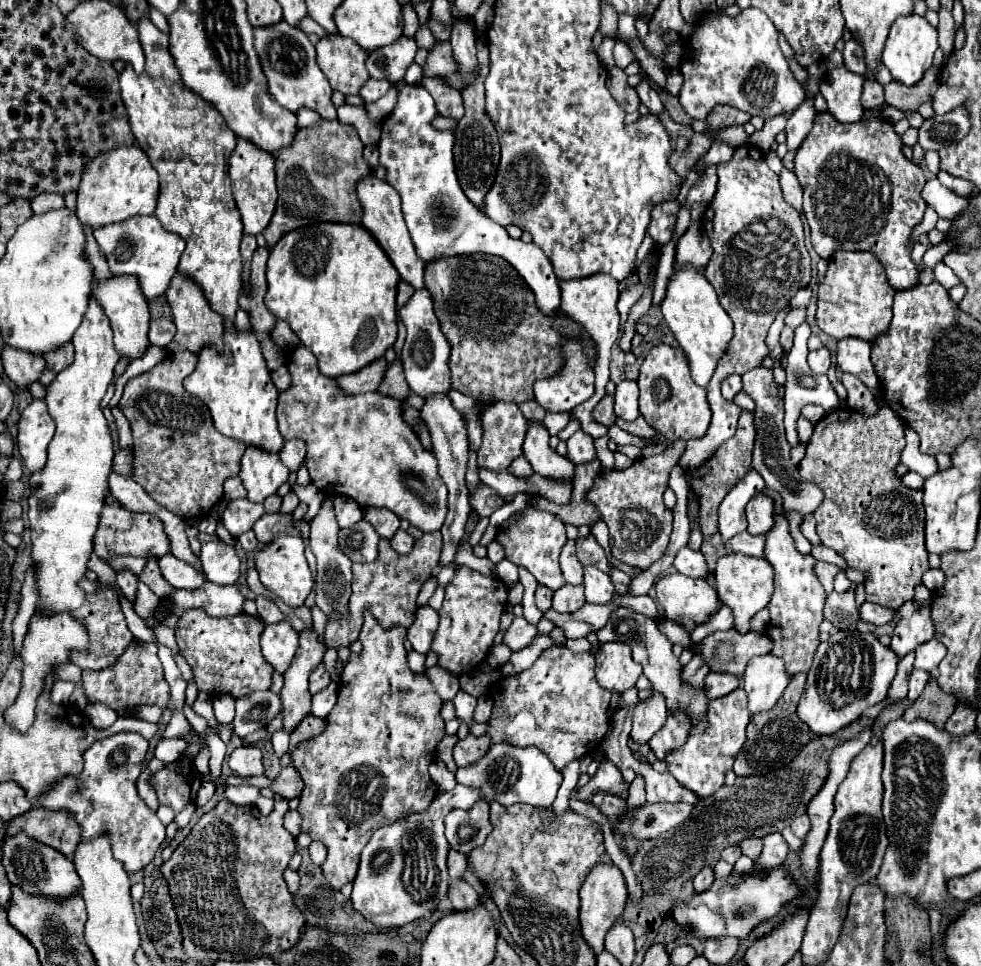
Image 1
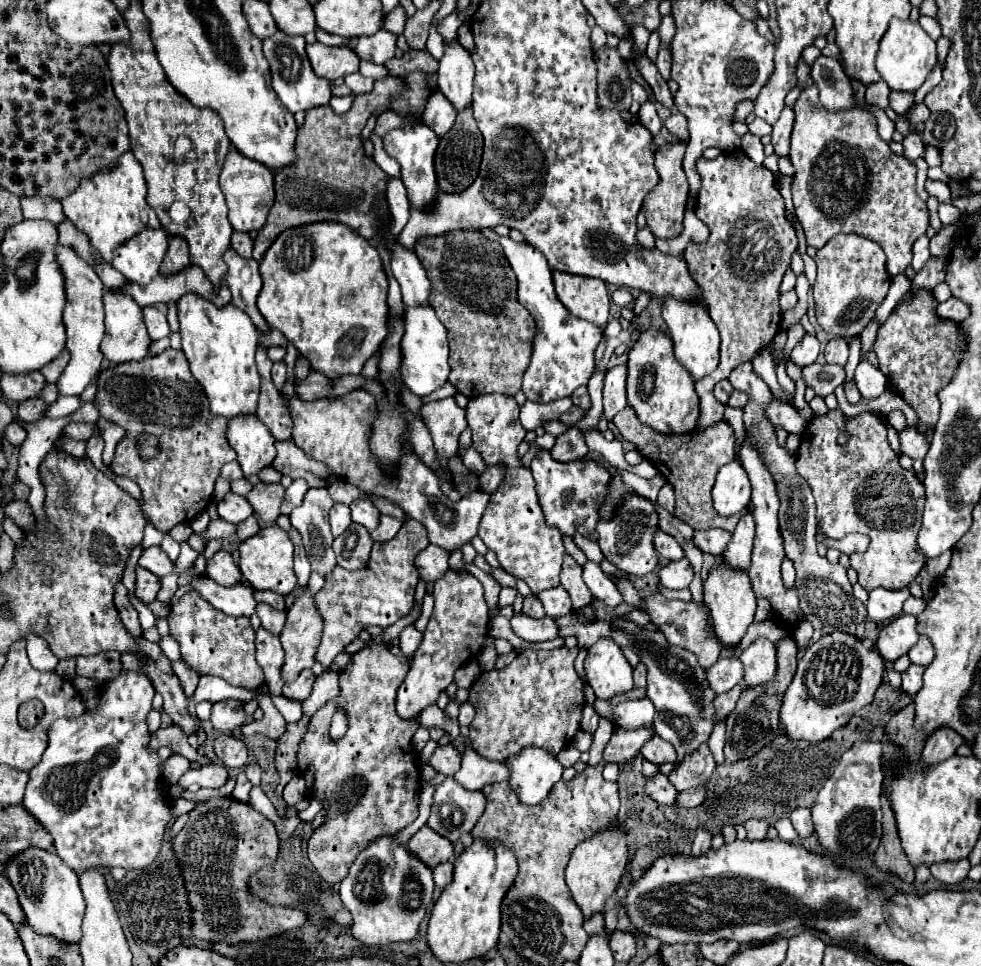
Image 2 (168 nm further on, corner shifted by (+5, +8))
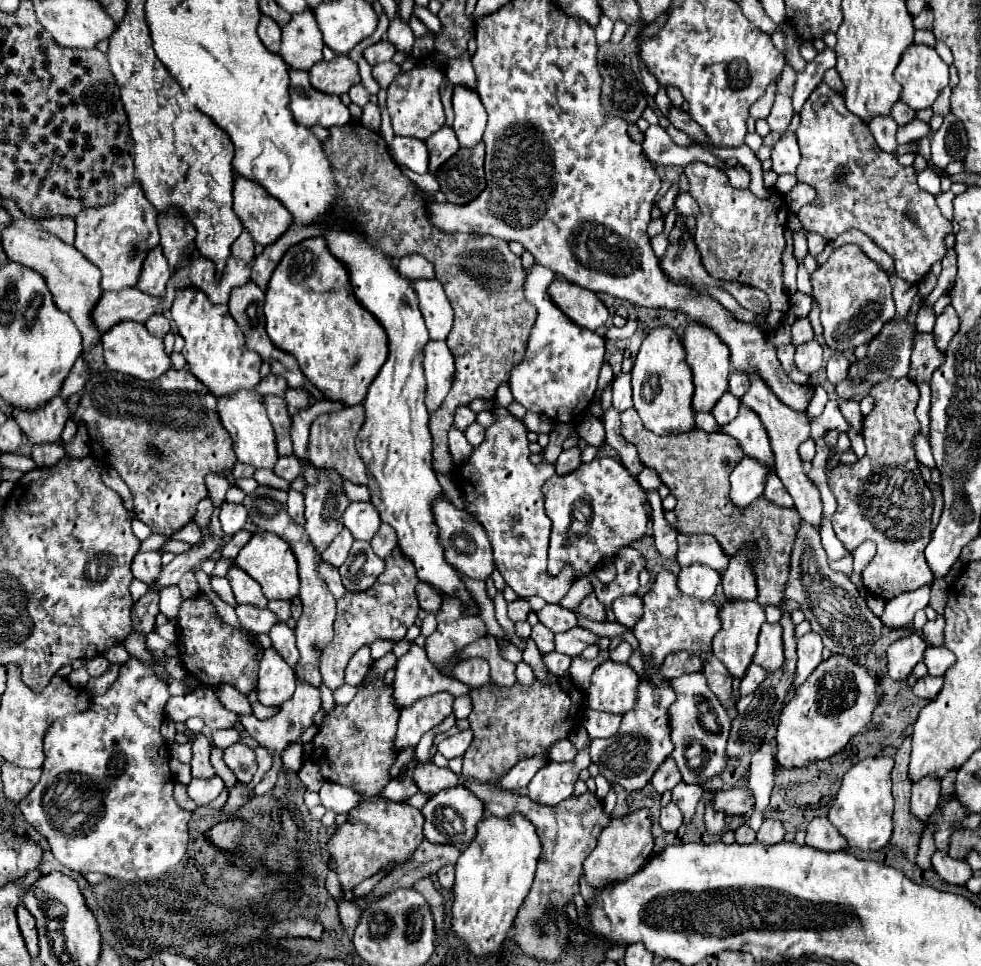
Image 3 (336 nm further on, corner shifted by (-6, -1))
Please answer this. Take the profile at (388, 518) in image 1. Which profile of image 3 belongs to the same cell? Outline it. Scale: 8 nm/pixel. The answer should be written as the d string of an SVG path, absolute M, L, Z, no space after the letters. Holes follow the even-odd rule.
M351 502L343 512L343 524L355 540L371 540L381 520L369 502Z

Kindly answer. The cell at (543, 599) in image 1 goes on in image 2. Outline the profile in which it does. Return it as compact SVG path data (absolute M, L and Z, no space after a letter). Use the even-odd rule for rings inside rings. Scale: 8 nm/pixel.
M530 593L526 599L524 599L524 609L522 609L526 615L530 617L544 617L544 607L540 607L540 599L536 599L534 593Z

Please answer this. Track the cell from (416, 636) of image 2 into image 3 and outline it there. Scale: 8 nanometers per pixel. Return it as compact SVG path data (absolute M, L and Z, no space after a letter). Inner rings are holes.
M413 644L411 650L397 660L391 688L393 704L399 710L435 692L449 692L453 696L463 696L471 692L471 688L467 688L459 680L449 680L447 676L441 676L441 672L437 672L437 668L429 662L425 650L417 644Z

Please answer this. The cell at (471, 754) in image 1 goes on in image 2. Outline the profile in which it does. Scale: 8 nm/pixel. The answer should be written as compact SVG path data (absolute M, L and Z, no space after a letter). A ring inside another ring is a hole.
M448 743L448 745L436 747L428 765L432 765L436 771L440 771L444 775L454 775L460 769L460 761L462 761L462 753L458 751L458 747L454 743Z

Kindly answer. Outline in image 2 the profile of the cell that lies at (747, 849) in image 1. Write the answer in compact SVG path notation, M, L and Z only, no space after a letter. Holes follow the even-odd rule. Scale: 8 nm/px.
M750 819L744 823L744 829L748 831L750 841L762 841L762 839L766 839L768 823L764 819Z

